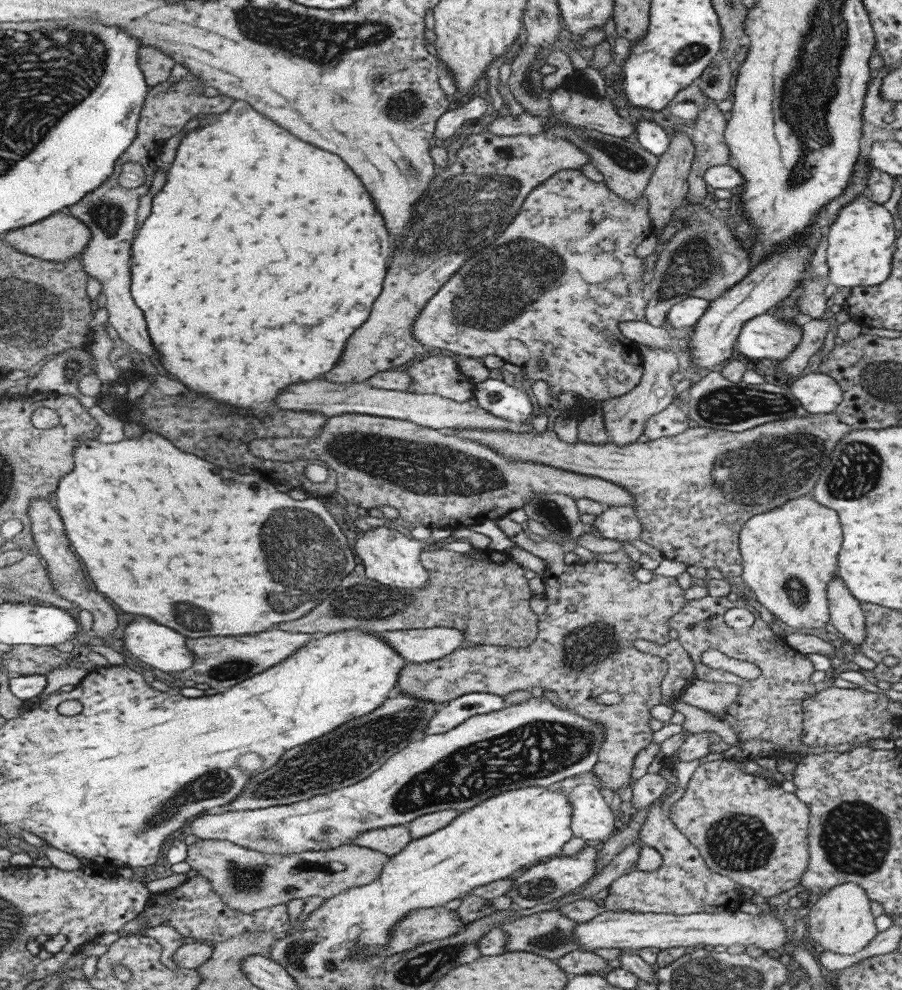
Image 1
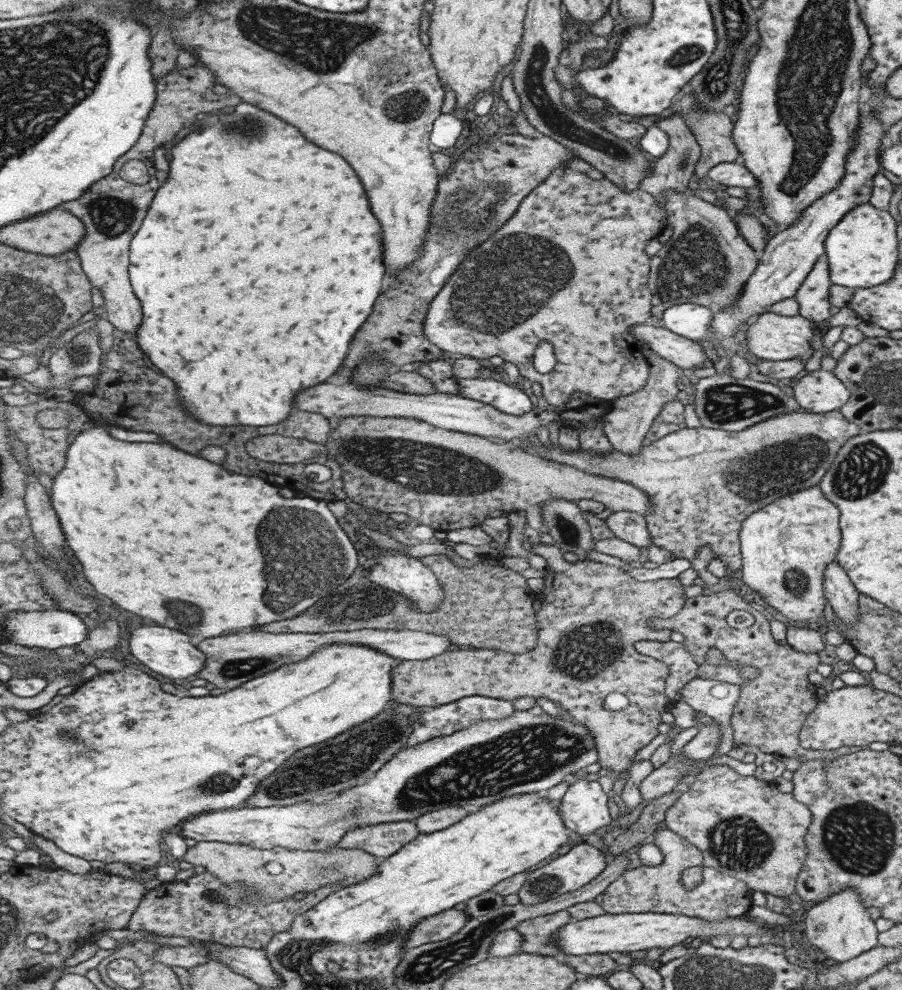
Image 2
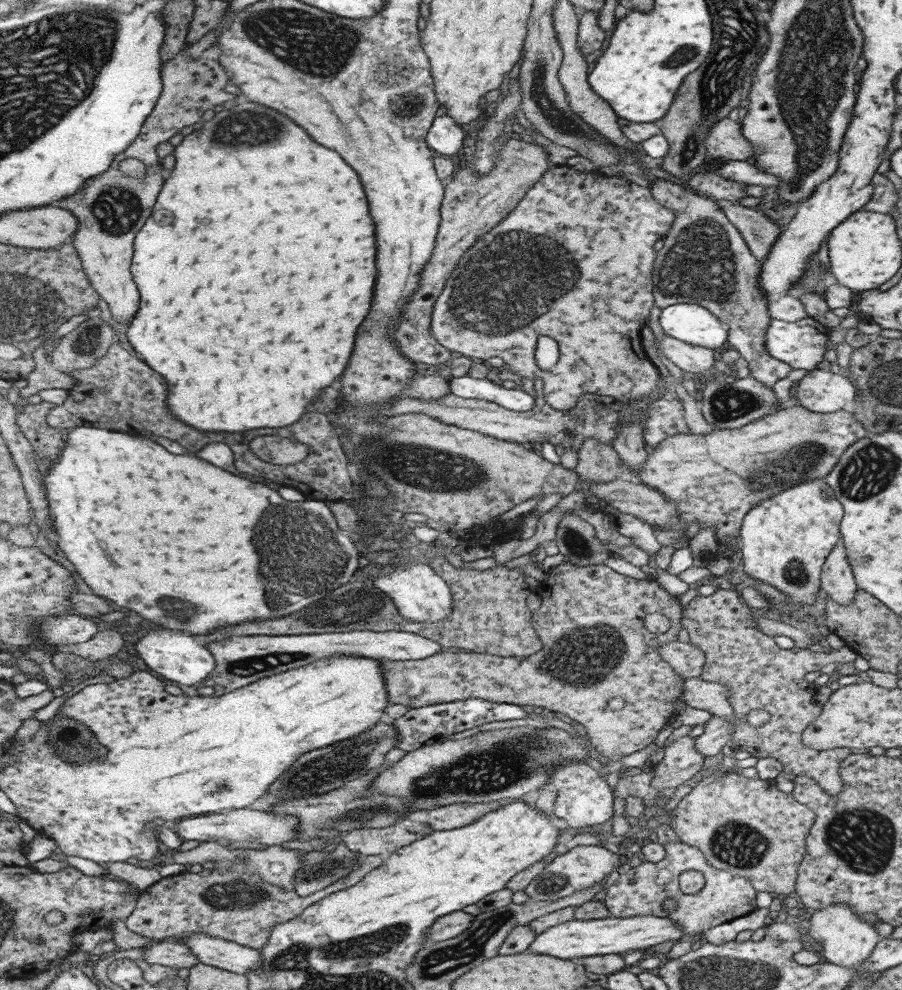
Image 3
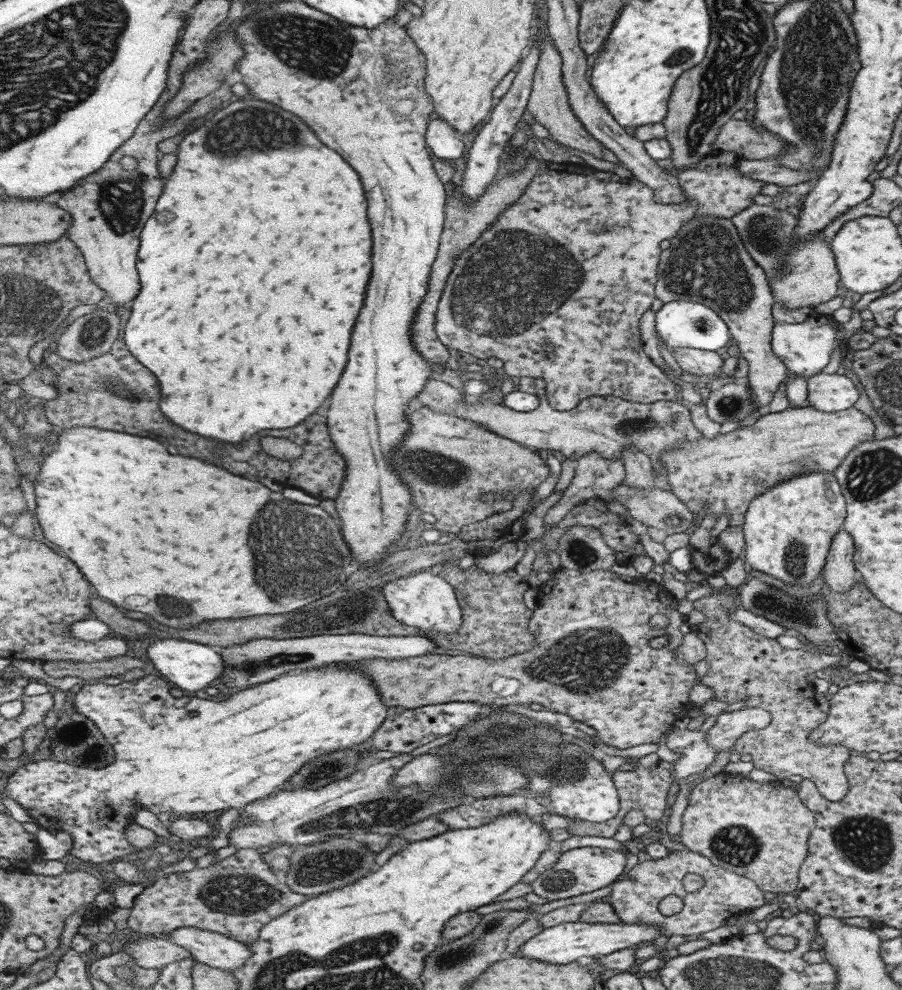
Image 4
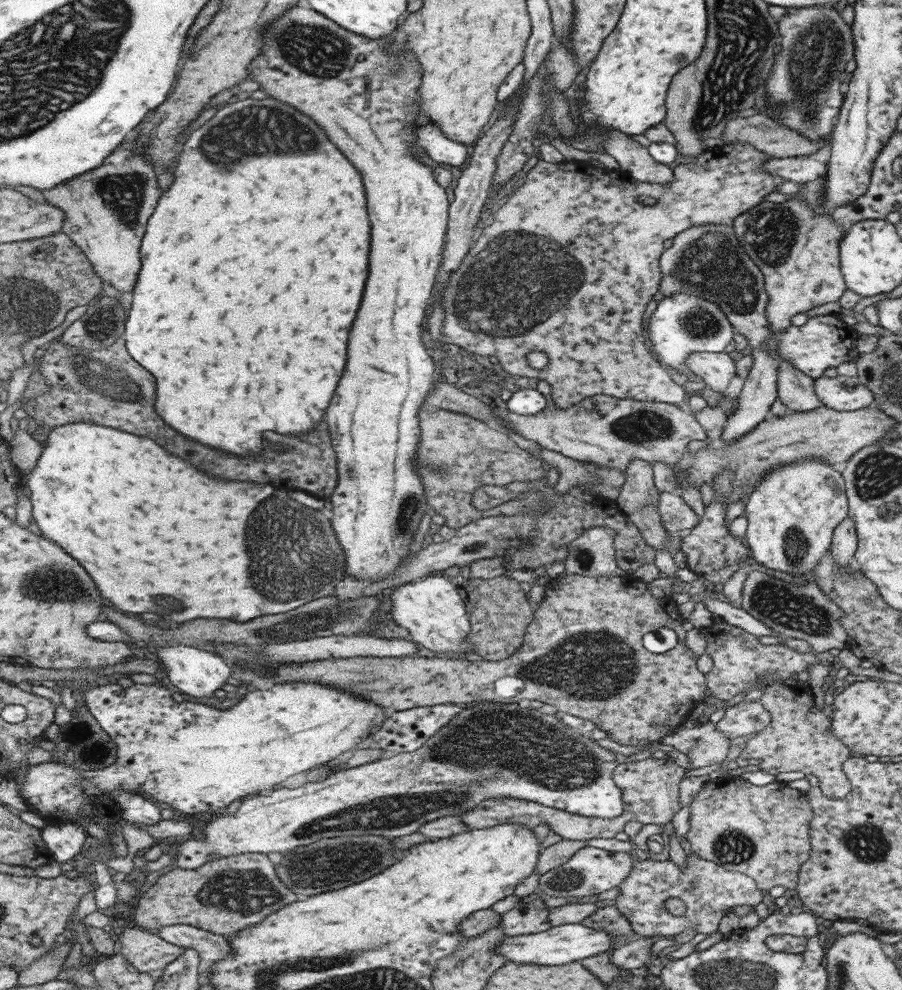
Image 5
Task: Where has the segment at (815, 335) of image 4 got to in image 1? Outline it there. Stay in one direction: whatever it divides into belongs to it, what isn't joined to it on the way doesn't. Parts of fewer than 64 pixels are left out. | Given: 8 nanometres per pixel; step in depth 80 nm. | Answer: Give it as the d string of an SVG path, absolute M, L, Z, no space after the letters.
M769 312L746 320L736 338L737 350L753 360L781 361L802 339L803 329Z

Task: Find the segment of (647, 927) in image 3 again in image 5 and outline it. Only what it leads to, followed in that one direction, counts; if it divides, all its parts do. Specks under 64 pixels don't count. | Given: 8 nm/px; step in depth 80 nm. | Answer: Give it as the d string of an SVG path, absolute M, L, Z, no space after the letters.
M564 924L544 930L543 933L507 936L495 947L497 954L503 954L509 960L525 962L525 964L545 964L545 966L561 966L585 960L597 954L605 953L614 944L614 936L605 931L590 929L582 924Z

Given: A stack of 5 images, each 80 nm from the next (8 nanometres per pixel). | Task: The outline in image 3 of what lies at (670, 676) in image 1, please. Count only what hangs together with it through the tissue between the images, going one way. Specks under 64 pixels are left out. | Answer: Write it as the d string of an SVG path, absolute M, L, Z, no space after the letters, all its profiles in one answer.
M671 640L658 646L656 653L661 660L669 664L675 675L681 676L681 679L696 678L701 673L703 652L690 642Z

